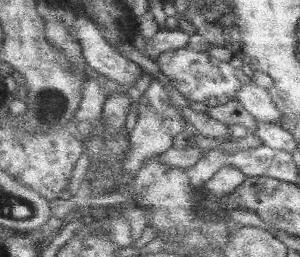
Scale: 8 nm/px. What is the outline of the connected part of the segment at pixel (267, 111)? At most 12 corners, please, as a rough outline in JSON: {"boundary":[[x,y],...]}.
{"boundary":[[253,81],[236,100],[255,120],[281,124],[270,92]]}

